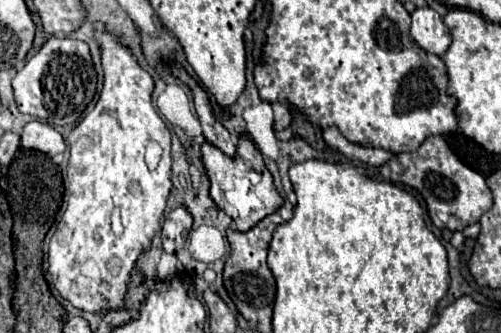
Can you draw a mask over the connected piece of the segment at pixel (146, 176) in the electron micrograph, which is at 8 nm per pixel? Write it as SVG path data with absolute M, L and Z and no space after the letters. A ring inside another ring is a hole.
M101 23L95 25L97 41L101 43L105 85L95 109L69 133L69 201L67 211L57 225L57 231L49 243L49 273L57 293L73 307L89 313L105 313L111 309L125 309L125 293L131 279L131 271L143 251L151 249L153 235L161 229L161 217L171 191L171 135L163 119L151 105L153 79L143 71L137 59L117 37L109 35ZM149 141L157 141L163 147L157 169L149 171L145 165L145 147Z

